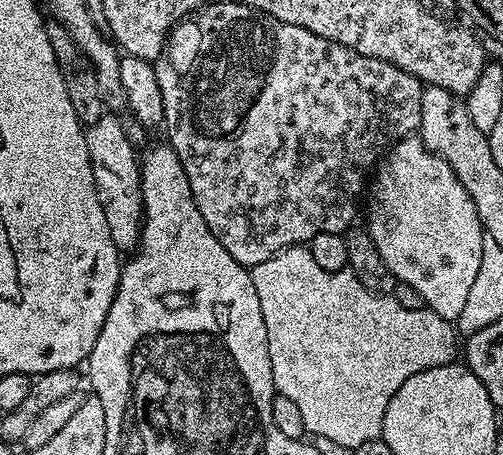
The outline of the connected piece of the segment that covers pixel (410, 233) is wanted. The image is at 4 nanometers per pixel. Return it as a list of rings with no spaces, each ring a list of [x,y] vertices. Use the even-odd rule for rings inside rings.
[[[411,134],[397,140],[376,165],[372,176],[374,197],[370,200],[370,225],[368,231],[379,251],[383,264],[395,276],[397,283],[413,286],[422,295],[426,307],[440,314],[440,318],[457,321],[460,310],[468,303],[472,282],[480,270],[482,253],[482,223],[476,214],[468,190],[456,178],[452,166],[429,152],[417,135]]]

